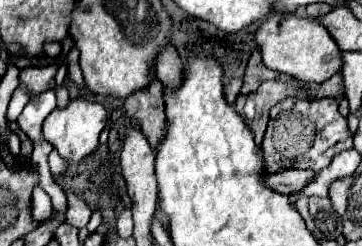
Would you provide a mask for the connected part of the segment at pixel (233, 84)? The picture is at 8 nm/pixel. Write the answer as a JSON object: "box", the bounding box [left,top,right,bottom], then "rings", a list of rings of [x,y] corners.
{"box":[225,78,243,104],"rings":[[[233,78],[233,80],[229,80],[229,82],[225,84],[225,98],[227,98],[229,104],[233,104],[235,98],[237,98],[237,94],[241,92],[241,84],[243,84],[241,78]]]}

